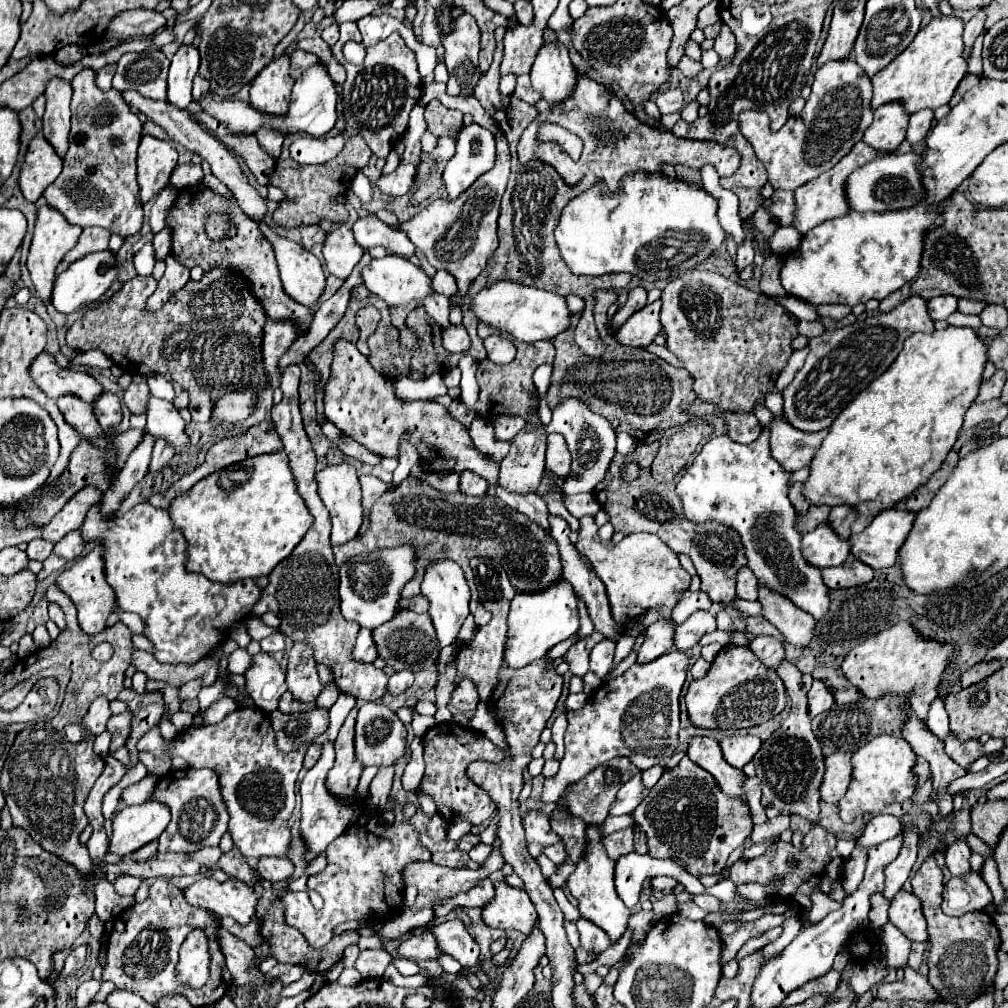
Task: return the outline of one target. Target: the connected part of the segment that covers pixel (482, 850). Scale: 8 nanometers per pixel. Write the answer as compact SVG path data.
M479 843L477 847L473 847L473 849L469 851L469 857L471 857L473 861L477 861L479 865L483 865L483 863L487 861L487 857L491 855L491 851L493 851L493 847L491 847L491 845L485 845L485 843Z

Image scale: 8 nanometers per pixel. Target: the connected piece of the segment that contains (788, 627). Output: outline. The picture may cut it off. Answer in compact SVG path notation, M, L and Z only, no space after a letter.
M759 587L759 601L763 605L761 615L785 635L787 643L799 647L811 645L811 641L815 639L815 619L809 613L797 609L789 599L771 593L765 587Z

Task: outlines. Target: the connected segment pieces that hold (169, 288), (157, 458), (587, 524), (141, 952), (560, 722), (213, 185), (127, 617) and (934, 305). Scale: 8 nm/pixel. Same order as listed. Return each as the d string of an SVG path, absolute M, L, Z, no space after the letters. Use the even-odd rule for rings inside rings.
M169 253L165 257L167 261L167 269L165 269L165 275L159 279L159 285L157 285L157 291L147 299L147 309L149 311L157 311L161 309L167 299L179 289L183 287L187 281L189 281L189 267L181 265L173 253Z
M155 443L153 453L151 453L151 463L149 463L149 471L157 473L163 467L169 465L169 461L173 459L173 451L169 451L169 447L165 447L165 443Z
M594 516L581 517L581 529L579 529L579 541L575 543L577 551L585 555L599 579L607 587L607 595L611 601L613 617L621 623L623 631L647 609L661 607L659 617L671 617L671 607L677 601L677 595L681 589L687 589L691 585L691 575L681 567L677 553L671 551L657 535L651 533L637 533L625 537L621 543L611 545L597 535L597 525Z
M157 879L151 885L149 897L143 903L135 903L127 907L115 919L109 945L107 945L109 955L107 955L107 967L103 969L103 979L113 981L117 989L127 989L131 993L137 993L151 1005L157 1005L167 995L183 995L195 1007L217 1003L223 995L227 995L231 985L231 981L225 979L227 977L225 955L221 953L216 937L220 926L219 920L219 917L215 919L213 911L185 903L181 889L177 889L173 883L165 879ZM195 928L205 931L209 937L209 952L213 955L211 979L201 991L189 991L187 987L177 987L177 981L175 981L175 965L177 965L179 947L185 941L187 933Z
M561 713L561 715L555 719L551 731L553 731L553 741L555 741L555 745L557 745L557 753L555 753L555 755L557 755L557 757L563 757L563 735L565 735L565 731L567 731L567 715L565 715L565 713Z
M202 161L201 163L203 171L205 171L205 179L203 179L203 185L207 185L207 189L211 191L211 193L215 193L215 195L221 195L221 197L231 197L231 201L235 201L235 195L231 195L231 191L229 191L229 187L225 187L213 173L211 173L211 169L209 169L209 164L206 161Z
M115 607L113 613L119 615L120 621L127 625L133 634L143 635L145 631L145 622L134 613L122 612L119 608Z
M941 295L941 297L929 299L931 319L947 319L953 311L957 311L957 297L955 295Z

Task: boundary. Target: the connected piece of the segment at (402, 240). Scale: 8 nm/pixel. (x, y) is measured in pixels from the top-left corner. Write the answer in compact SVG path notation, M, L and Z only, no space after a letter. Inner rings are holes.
M373 213L359 217L353 223L353 233L355 233L355 241L363 249L385 247L391 255L399 255L403 259L409 259L417 251L417 247L411 243L411 239L407 237L405 231L383 223Z

